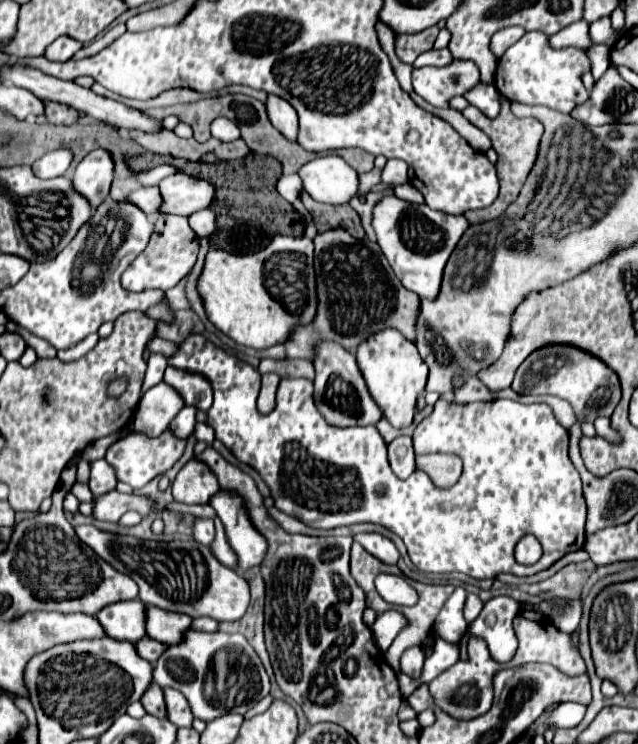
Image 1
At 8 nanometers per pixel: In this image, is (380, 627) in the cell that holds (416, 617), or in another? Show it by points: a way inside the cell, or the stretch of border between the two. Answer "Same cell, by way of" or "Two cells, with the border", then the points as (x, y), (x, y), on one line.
Two cells, with the border (384, 654), (389, 650), (401, 629), (407, 624), (406, 617), (403, 617), (401, 612), (395, 610)

